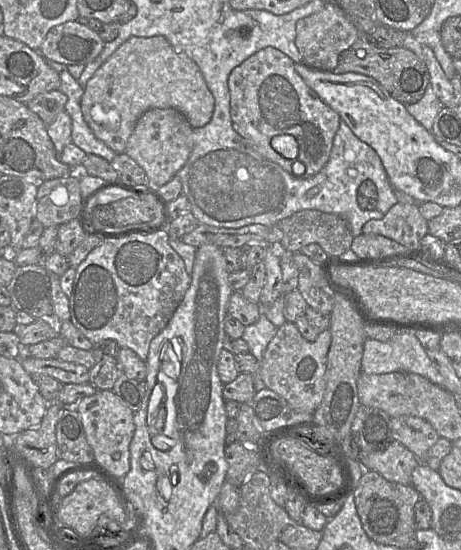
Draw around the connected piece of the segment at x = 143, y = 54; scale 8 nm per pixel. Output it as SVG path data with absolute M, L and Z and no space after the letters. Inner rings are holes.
M163 36L130 37L96 70L84 87L81 111L96 138L117 154L125 151L127 141L140 116L154 108L172 108L181 112L195 128L205 126L212 118L214 97L197 64L176 50Z

